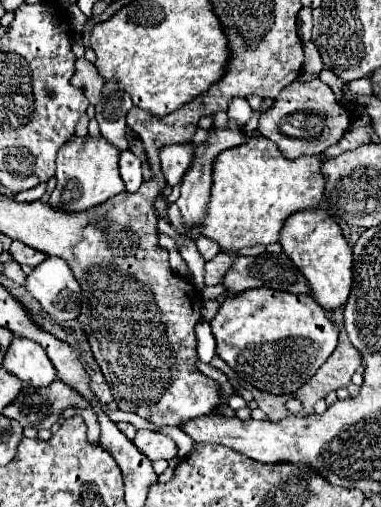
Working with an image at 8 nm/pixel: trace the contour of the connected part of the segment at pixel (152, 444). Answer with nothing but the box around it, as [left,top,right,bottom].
[133,430,177,460]

